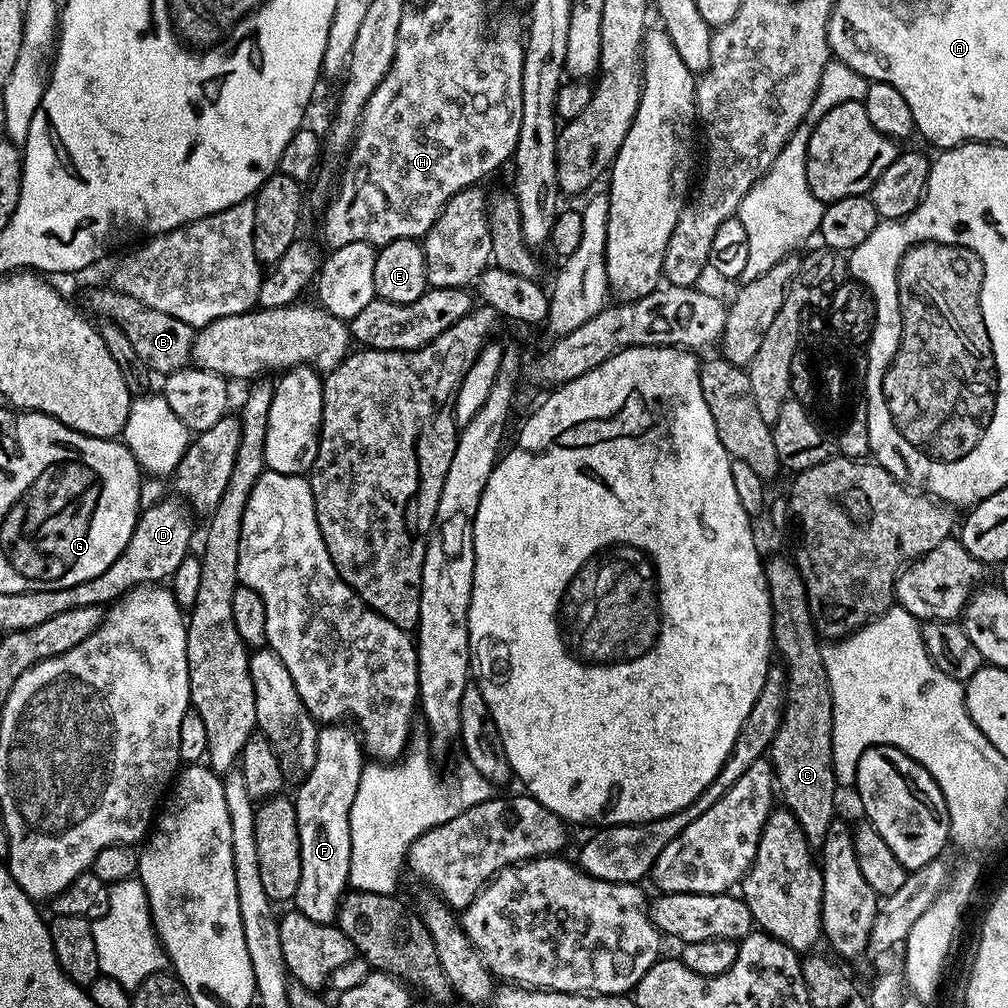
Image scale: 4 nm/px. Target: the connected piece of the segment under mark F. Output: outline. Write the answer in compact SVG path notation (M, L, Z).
M328 722L317 734L317 761L295 789L294 803L300 827L300 861L302 878L294 897L295 907L306 918L319 924L337 919L340 901L349 887L350 874L350 806L358 794L358 782L366 763L362 740L344 722Z

